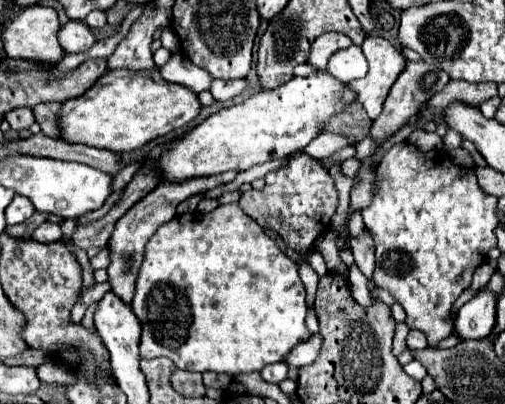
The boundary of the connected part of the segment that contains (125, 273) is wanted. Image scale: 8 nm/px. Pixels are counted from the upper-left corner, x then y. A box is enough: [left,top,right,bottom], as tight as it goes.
[108,171,238,305]

